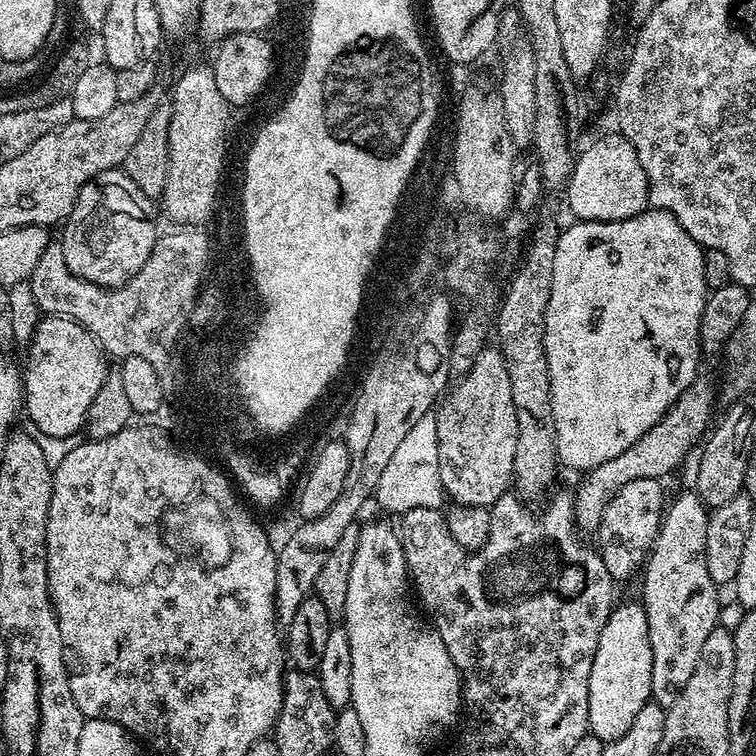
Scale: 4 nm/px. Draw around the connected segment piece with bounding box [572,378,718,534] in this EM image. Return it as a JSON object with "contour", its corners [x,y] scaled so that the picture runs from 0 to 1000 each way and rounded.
{"contour":[[[930,500],[917,503],[914,511],[894,528],[889,541],[849,579],[844,579],[844,585],[828,590],[823,601],[796,611],[796,616],[776,620],[769,628],[772,631],[769,632],[767,642],[759,646],[757,657],[763,700],[772,706],[792,705],[802,669],[807,669],[807,659],[812,659],[812,653],[817,653],[817,648],[823,648],[828,638],[839,632],[865,632],[877,636],[878,630],[886,628],[909,606],[910,597],[915,591],[919,594],[933,581],[943,560],[942,538],[947,534],[947,524],[950,529],[948,515],[947,519],[942,515],[939,504]]]}

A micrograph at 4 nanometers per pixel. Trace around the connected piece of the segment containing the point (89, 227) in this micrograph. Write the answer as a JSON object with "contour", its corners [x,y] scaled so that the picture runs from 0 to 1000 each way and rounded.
{"contour":[[[149,225],[139,228],[135,233],[128,233],[127,237],[114,241],[103,251],[103,262],[95,274],[95,282],[90,284],[89,291],[83,292],[82,303],[85,302],[85,313],[77,317],[82,336],[87,341],[87,352],[103,368],[108,368],[114,373],[124,373],[136,381],[160,381],[161,377],[172,368],[177,368],[177,362],[183,362],[183,357],[188,357],[188,352],[193,347],[193,341],[198,341],[198,336],[204,331],[209,316],[209,306],[206,307],[206,296],[201,292],[201,286],[190,274],[198,270],[197,261],[188,257],[188,251],[183,251],[183,246],[177,246],[177,241],[172,241],[172,235],[163,225]]]}

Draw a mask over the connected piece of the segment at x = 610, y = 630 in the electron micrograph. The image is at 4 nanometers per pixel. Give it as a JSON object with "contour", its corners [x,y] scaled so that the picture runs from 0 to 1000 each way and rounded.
{"contour":[[[851,798],[820,799],[811,803],[807,817],[796,828],[791,844],[791,860],[786,860],[786,876],[778,903],[778,967],[798,984],[812,981],[833,966],[844,939],[862,926],[860,886],[865,881],[865,865],[860,860],[860,828],[854,823]]]}

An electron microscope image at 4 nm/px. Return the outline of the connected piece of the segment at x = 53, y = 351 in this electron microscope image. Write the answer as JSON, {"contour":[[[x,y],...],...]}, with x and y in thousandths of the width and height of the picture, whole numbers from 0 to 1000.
{"contour":[[[58,418],[54,425],[54,429],[48,434],[48,440],[42,444],[42,456],[37,460],[37,492],[34,487],[34,491],[29,497],[29,540],[33,546],[37,544],[37,550],[42,554],[41,565],[46,569],[54,570],[56,574],[74,577],[98,575],[104,573],[107,567],[115,562],[119,534],[124,532],[124,526],[128,525],[130,516],[135,516],[135,505],[142,500],[146,487],[144,483],[138,483],[140,471],[132,456],[127,454],[127,448],[122,446],[120,442],[107,431],[107,429],[98,426],[97,423],[89,423],[86,418]]]}

